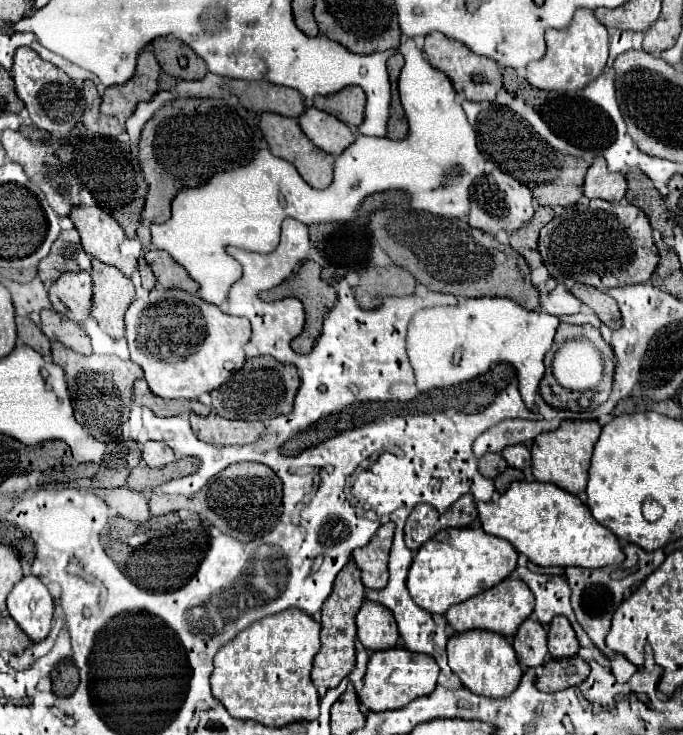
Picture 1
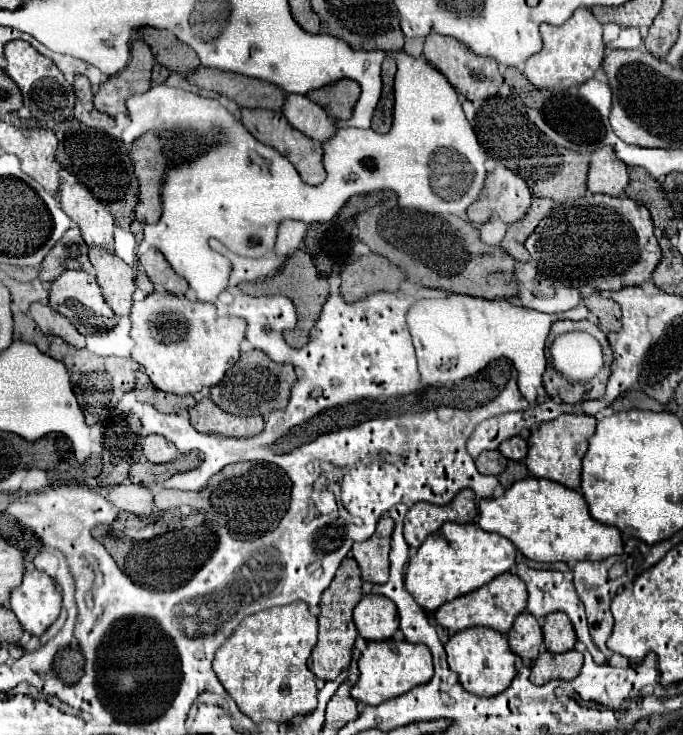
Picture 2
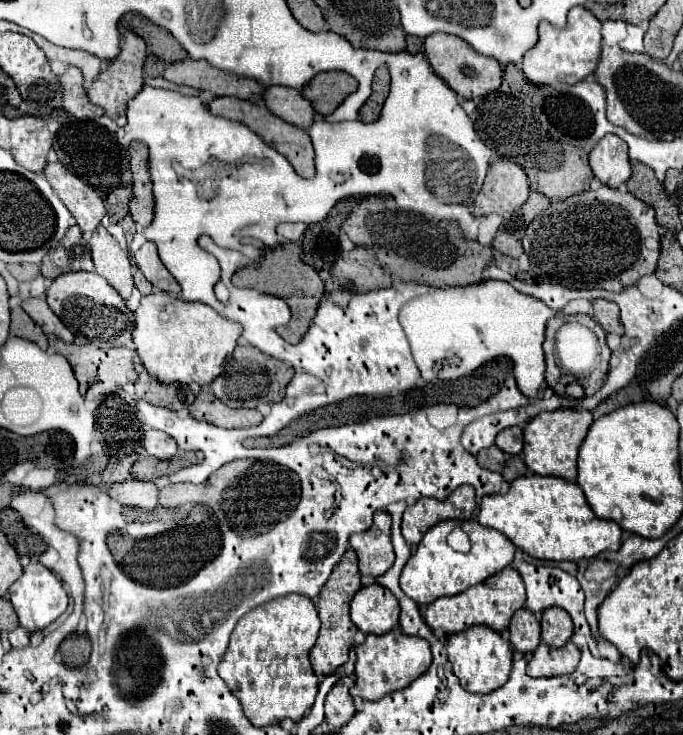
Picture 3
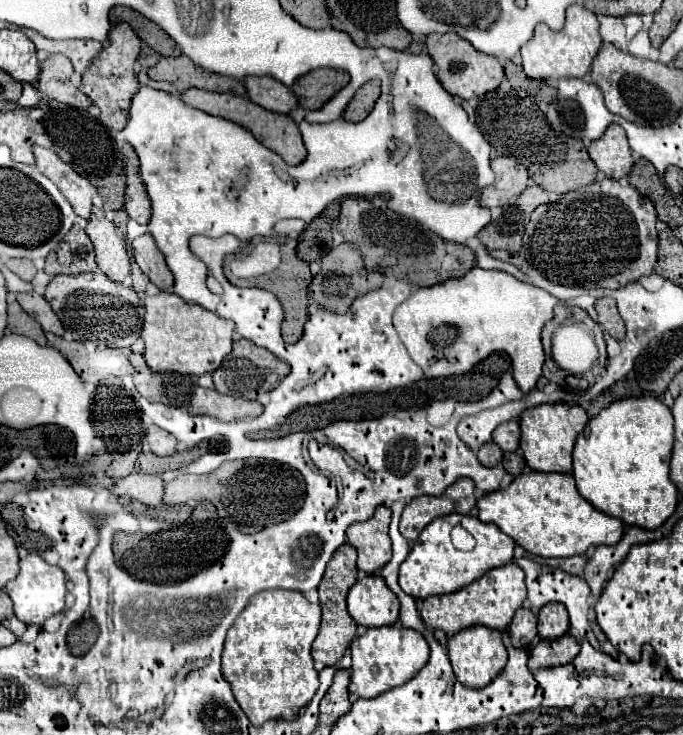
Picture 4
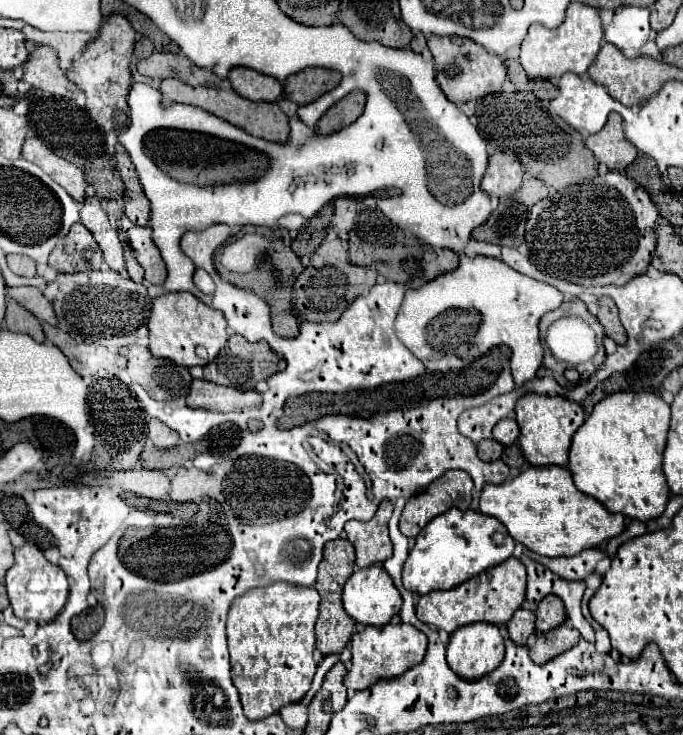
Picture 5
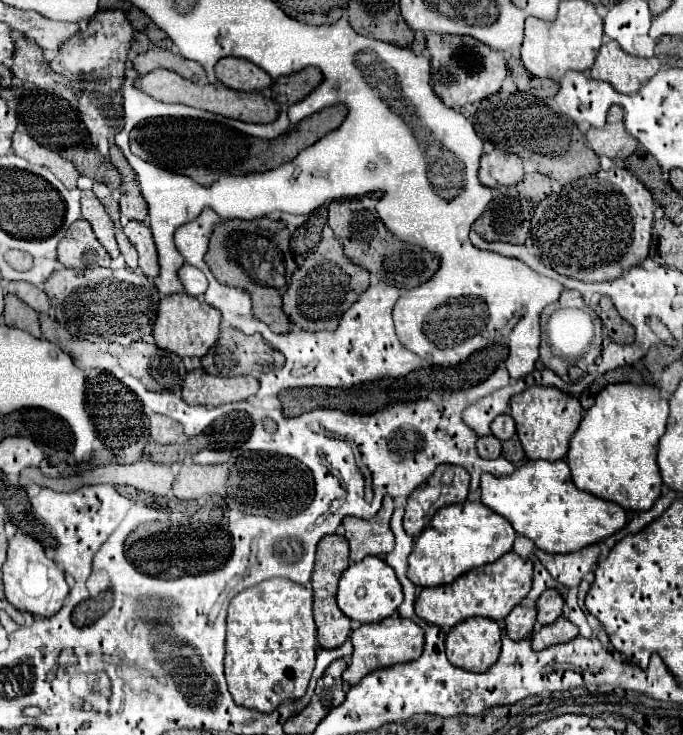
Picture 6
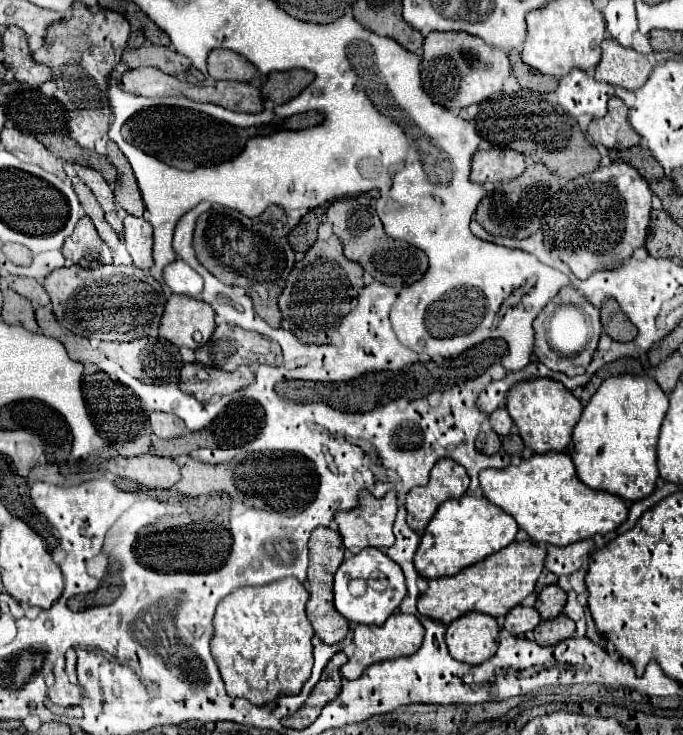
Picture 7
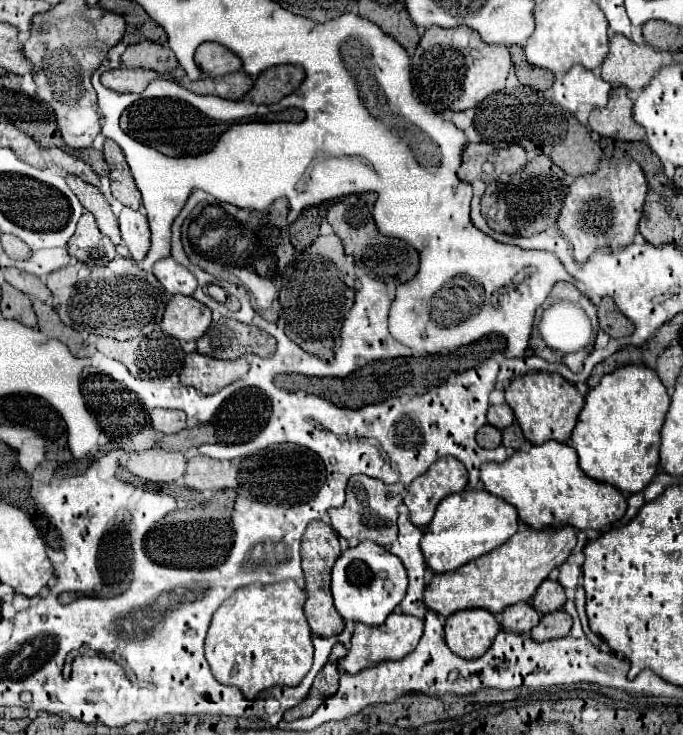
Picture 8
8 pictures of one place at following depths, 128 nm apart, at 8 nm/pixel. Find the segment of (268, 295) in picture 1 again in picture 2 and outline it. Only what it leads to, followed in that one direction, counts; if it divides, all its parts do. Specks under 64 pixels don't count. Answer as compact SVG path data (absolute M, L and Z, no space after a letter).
M298 250L292 258L288 258L288 262L284 264L284 268L266 280L260 282L252 282L252 284L240 284L238 286L242 292L250 294L250 296L264 296L264 294L282 294L282 296L290 296L290 300L294 300L294 306L298 310L298 324L294 330L284 332L284 340L292 346L292 348L302 348L308 344L308 334L314 328L320 312L322 312L322 304L326 302L326 296L330 292L330 284L326 278L318 276L318 270L312 262L312 256Z

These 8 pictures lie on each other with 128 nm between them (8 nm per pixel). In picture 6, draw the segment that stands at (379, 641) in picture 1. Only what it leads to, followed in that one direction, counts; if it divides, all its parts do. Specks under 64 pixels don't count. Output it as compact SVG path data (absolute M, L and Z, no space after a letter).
M366 556L362 562L350 564L350 568L342 574L338 586L338 606L350 618L358 622L380 622L388 616L394 616L398 606L402 604L402 586L390 566L384 560Z

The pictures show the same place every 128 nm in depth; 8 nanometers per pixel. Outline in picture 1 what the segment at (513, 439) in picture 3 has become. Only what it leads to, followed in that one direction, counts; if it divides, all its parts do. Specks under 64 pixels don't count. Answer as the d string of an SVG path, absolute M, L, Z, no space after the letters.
M514 444L514 446L508 446L502 450L502 456L506 458L506 462L512 466L512 468L520 468L524 470L526 466L530 466L530 450L524 446L524 444Z

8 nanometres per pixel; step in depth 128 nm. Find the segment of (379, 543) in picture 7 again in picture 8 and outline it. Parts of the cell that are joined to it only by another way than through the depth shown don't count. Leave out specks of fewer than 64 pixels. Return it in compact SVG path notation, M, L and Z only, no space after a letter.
M352 476L346 488L346 502L340 508L330 508L330 520L332 520L332 528L348 540L348 546L354 548L358 546L362 540L370 540L376 542L384 548L388 548L396 536L398 536L398 528L396 528L396 520L398 520L398 504L402 502L402 492L404 486L402 484L384 484L380 480L368 478L368 476Z

